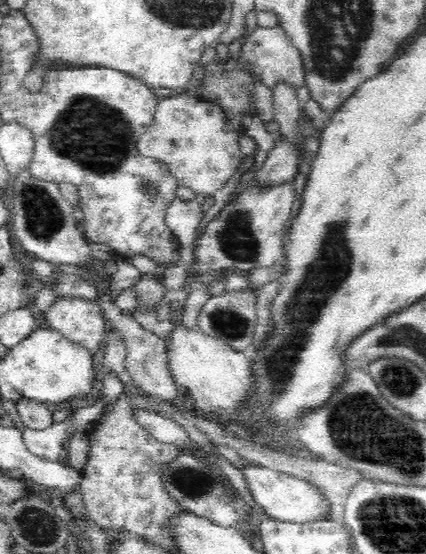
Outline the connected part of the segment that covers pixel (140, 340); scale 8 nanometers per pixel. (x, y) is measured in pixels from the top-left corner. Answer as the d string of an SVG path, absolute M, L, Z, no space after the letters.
M100 291L96 302L103 309L105 319L113 323L117 334L124 339L127 345L125 366L136 385L141 387L152 399L170 404L174 403L178 390L174 376L169 368L169 359L164 339L150 331L146 331L140 323L136 322L136 318L132 317L132 315L126 315L115 304L110 292Z

